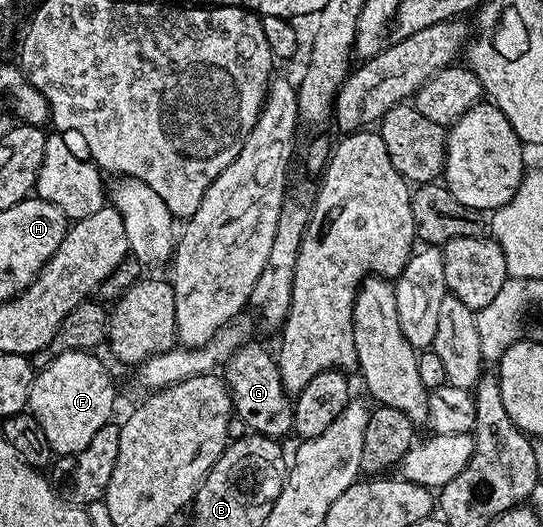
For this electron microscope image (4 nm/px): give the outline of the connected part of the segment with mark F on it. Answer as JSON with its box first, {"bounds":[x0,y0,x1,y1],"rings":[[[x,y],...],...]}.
{"bounds":[28,349,117,454],"rings":[[[76,349],[59,355],[47,367],[36,370],[31,383],[28,412],[43,427],[47,443],[54,454],[77,454],[94,438],[95,431],[114,420],[113,404],[117,393],[103,362],[93,351]]]}

